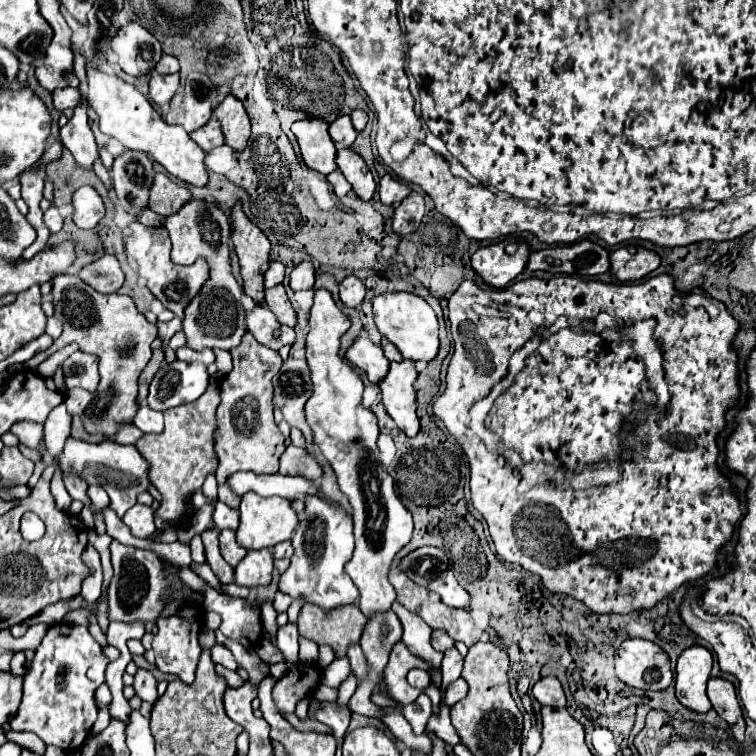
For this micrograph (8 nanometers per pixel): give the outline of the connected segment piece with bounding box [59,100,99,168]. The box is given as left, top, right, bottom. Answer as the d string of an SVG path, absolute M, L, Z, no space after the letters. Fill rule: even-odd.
M85 100L75 110L73 118L61 128L61 142L63 146L73 154L73 158L85 166L85 168L93 168L95 158L99 158L99 150L93 138L93 132L87 124L88 104Z

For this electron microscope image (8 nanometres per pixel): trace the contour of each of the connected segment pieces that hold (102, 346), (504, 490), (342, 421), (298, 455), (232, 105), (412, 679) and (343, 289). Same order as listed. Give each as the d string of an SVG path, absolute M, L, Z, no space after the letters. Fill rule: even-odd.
M61 274L53 280L53 304L55 318L63 322L63 334L51 344L49 350L39 352L29 362L25 362L25 370L37 372L37 366L49 358L59 348L69 342L77 342L79 350L99 356L99 374L101 384L97 392L67 392L65 404L69 414L77 414L87 432L97 432L113 438L117 426L123 422L131 422L137 412L137 378L151 356L151 342L157 338L155 324L147 322L147 318L135 308L129 296L121 294L99 294L91 286L87 286L79 276Z
M659 274L659 276L653 276L653 278L647 278L647 280L643 280L643 282L637 282L637 284L603 284L603 282L597 282L597 280L589 280L589 282L585 282L585 280L579 280L579 278L573 278L573 276L555 276L555 278L551 278L551 280L539 280L539 278L527 278L527 280L521 280L521 282L515 282L515 284L511 284L511 286L509 286L509 288L505 288L505 290L483 290L483 288L479 288L479 286L477 286L477 284L475 284L475 282L471 282L471 280L465 280L465 282L463 282L463 284L461 284L461 286L459 286L459 288L457 288L457 290L455 290L455 294L453 294L453 296L451 296L451 298L449 298L449 304L447 304L447 306L449 306L449 322L451 322L451 334L453 334L453 342L455 342L455 354L453 354L453 358L451 358L451 362L449 362L449 368L447 368L447 384L445 384L445 392L443 392L443 394L441 394L441 396L439 396L439 398L437 398L437 400L435 400L435 404L433 404L433 412L435 412L435 414L437 414L437 416L439 416L439 418L441 418L441 420L443 420L443 422L445 422L445 426L447 426L447 428L449 428L449 432L451 432L451 434L453 434L453 436L455 436L455 439L456 439L456 441L457 441L457 443L458 443L458 444L459 444L459 445L460 445L460 446L461 446L461 447L462 447L462 449L463 449L463 452L464 452L464 455L465 455L465 458L466 458L466 460L467 460L467 463L468 463L468 464L469 464L469 476L470 476L470 480L469 480L469 487L470 487L470 491L471 491L471 500L472 500L472 505L473 505L473 506L475 506L475 510L477 510L477 512L479 512L479 514L481 514L481 516L483 516L483 518L485 518L485 522L487 522L487 526L489 526L489 534L491 534L491 538L493 538L493 544L495 544L495 550L497 550L497 554L499 554L499 556L501 556L501 558L503 558L503 560L505 560L505 562L511 562L511 564L519 564L519 566L521 566L521 568L525 568L525 570L529 570L529 572L533 572L533 574L537 574L537 576L539 576L539 578L541 578L541 582L543 582L543 584L545 584L545 586L547 586L547 588L549 588L549 590L551 590L551 592L561 592L561 594L567 594L567 596L573 596L573 598L577 598L577 600L581 600L581 602L583 602L583 604L585 604L585 606L587 606L587 608L591 608L591 610L593 610L593 612L597 612L597 614L607 614L607 612L617 612L617 614L629 614L629 612L633 612L633 610L649 610L649 608L651 608L651 606L655 606L655 604L657 604L657 602L659 602L659 600L663 600L663 598L665 598L665 596L667 596L667 594L669 594L669 592L673 592L673 590L677 590L677 588L679 588L679 586L683 586L683 584L687 584L687 582L691 582L691 580L695 580L695 578L701 578L701 576L705 576L705 574L707 574L707 572L709 572L709 570L713 570L713 568L715 568L715 562L717 562L717 552L719 552L719 548L721 548L721 546L723 546L723 544L725 544L725 542L727 542L727 540L729 540L729 538L731 538L731 534L733 534L733 526L735 526L735 522L739 522L739 518L741 518L741 510L739 510L739 502L737 502L737 498L733 498L733 496L729 496L729 492L727 492L727 486L725 486L725 484L727 484L727 482L725 482L725 478L723 478L723 474L721 474L721 472L719 472L719 468L717 468L717 454L719 454L719 450L717 450L717 434L719 434L719 432L721 432L721 430L723 430L723 426L725 426L725 410L727 410L727 408L731 408L731 406L733 406L733 404L735 404L735 402L737 402L737 398L739 398L739 386L737 386L737 354L735 354L735 350L733 350L733 348L731 348L731 342L733 342L733 338L735 338L735 332L737 332L737 326L739 326L739 324L737 324L737 320L735 320L735 318L733 318L733 316L731 316L731 314L729 314L729 312L727 312L727 310L725 310L725 306L723 306L723 304L721 304L721 302L719 302L719 304L717 304L717 306L719 306L719 310L721 310L721 312L719 312L719 310L718 310L718 307L717 307L717 306L716 306L716 304L715 304L715 302L713 302L713 301L712 301L712 299L711 299L711 298L710 298L710 299L709 299L709 297L708 297L708 296L707 296L707 295L705 295L705 294L696 294L696 293L694 293L694 294L688 294L688 295L681 295L681 294L675 294L675 286L673 286L673 278L671 278L671 276L669 276L669 274ZM699 300L700 300L700 301L701 301L701 300L702 300L702 307L703 307L703 308L704 308L704 309L705 309L705 310L703 310L703 308L693 308L693 307L690 307L690 309L688 309L688 308L686 308L686 307L682 307L682 309L684 309L684 308L685 308L685 316L679 316L679 305L676 305L676 304L674 304L674 303L673 303L673 301L676 301L676 302L677 302L677 303L680 303L680 302L681 302L681 303L682 303L682 302L683 302L683 303L684 303L684 302L685 302L685 301L699 301ZM609 314L611 314L611 316L613 316L613 318L615 318L615 320L617 320L617 324L619 324L619 328L626 328L626 329L625 329L625 331L624 331L624 334L622 334L622 340L621 340L621 342L619 342L619 336L621 336L621 330L617 330L617 328L611 328L611 330L605 330L605 332L603 332L603 334L601 334L601 336L597 336L597 334L593 334L593 332L575 332L575 330L569 330L569 328L566 328L566 327L568 327L568 325L569 325L569 324L568 324L568 319L567 319L567 318L577 318L577 320L581 320L581 322L595 322L595 324L594 324L594 328L593 328L593 329L592 329L592 331L596 331L596 332L597 332L597 330L599 330L599 333L600 333L600 332L601 332L601 330L603 330L603 325L602 325L602 324L603 324L603 323L611 323L611 322L612 322L612 319L611 319L611 318L610 318L610 315L609 315ZM541 330L547 330L547 332L546 332L546 333L545 333L545 334L544 334L544 335L539 335L539 334L540 334L540 332L541 332ZM655 338L657 338L657 342L661 342L661 344L663 344L663 350L661 350L661 348L657 348L657 344L655 344ZM655 395L656 395L656 397L657 397L657 403L656 403L656 407L652 407L652 408L651 408L651 412L639 412L639 410L645 410L645 408L647 408L647 406L651 406L651 404L653 404L653 402L655 402ZM631 412L639 412L639 414L637 414L637 420L633 420L633 426L631 426L631 454L641 454L641 456L643 456L643 458L639 458L639 460L631 460L631 458L623 458L623 460L621 460L621 472L620 472L620 478L621 478L621 480L619 480L619 482L613 482L613 484L607 484L607 486L619 486L619 488L617 488L617 490L613 490L613 492L611 492L611 494L607 494L607 486L603 486L603 490L593 490L593 489L596 489L596 488L597 488L597 489L598 489L598 488L599 488L599 487L600 487L600 486L601 486L601 485L602 485L602 483L604 483L604 482L603 482L603 481L606 481L606 480L607 480L607 473L605 473L605 474L604 474L604 473L603 473L603 474L602 474L602 472L601 472L601 470L600 470L600 465L602 465L602 466L605 466L605 465L606 465L606 463L607 463L607 462L609 462L609 463L610 463L610 462L611 462L611 463L614 463L614 462L613 462L613 461L610 461L610 460L608 460L608 459L601 459L601 460L600 460L600 461L598 461L598 462L597 462L597 463L595 463L595 464L593 464L593 465L587 465L587 466L586 466L586 467L585 467L585 468L584 468L584 471L583 471L583 472L582 472L582 474L581 474L581 470L583 470L583 466L585 466L585 464L591 464L591 462L595 462L595 460L599 460L599 458L603 458L603 456L609 456L609 458L611 458L611 460L615 460L615 462L619 462L619 458L621 458L621 456L619 456L619 448L621 448L621 440L619 440L619 432L621 432L621 428L623 428L623 426L625 426L625 424L627 424L627 418L629 418L629 416L631 416ZM504 444L507 444L507 446L513 446L513 448L515 448L515 450L517 450L517 454L519 454L519 458L520 458L520 460L521 460L521 461L520 461L520 467L521 467L521 468L522 468L522 467L523 467L523 468L522 468L522 469L521 469L521 472L520 472L520 471L517 471L517 470L513 470L513 468L511 468L511 466L509 466L509 464L507 464L507 460L508 460L508 459L507 459L507 458L506 458L506 457L505 457L505 456L504 456L504 455L503 455L503 454L502 454L502 453L501 453L501 448L502 448L502 447L504 447ZM661 476L665 476L665 478L667 478L667 486L665 486L665 488L663 488L663 486L659 486L659 480L661 480Z
M325 288L315 290L307 334L307 362L311 368L313 394L305 404L305 414L313 430L315 444L331 464L341 492L353 506L355 552L351 562L345 566L345 572L359 588L359 608L369 618L379 610L389 610L395 600L395 590L387 580L387 574L395 554L411 540L413 518L399 500L393 478L381 464L377 448L379 424L375 414L361 402L363 380L339 356L341 336L349 330L349 326L349 316L335 304L331 292Z
M287 446L287 452L281 456L281 474L301 474L309 480L319 480L323 476L321 464L305 450L297 446Z
M227 96L213 110L213 116L221 122L221 128L225 134L225 144L231 146L233 150L241 152L249 140L249 134L251 134L249 116L247 116L243 104L235 96Z
M413 668L413 670L409 670L409 674L407 674L407 682L409 682L411 686L423 690L423 688L429 684L429 674L427 674L427 670Z
M347 276L339 284L339 298L345 306L357 308L365 298L365 284L357 276Z

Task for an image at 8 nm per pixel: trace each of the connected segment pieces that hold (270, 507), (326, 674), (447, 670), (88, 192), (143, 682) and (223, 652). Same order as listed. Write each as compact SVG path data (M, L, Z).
M253 492L241 497L239 506L240 523L236 530L236 541L247 550L261 550L261 548L273 548L279 542L291 540L293 530L297 526L297 514L291 508L291 502L279 496L263 497L255 496Z
M335 659L323 670L321 683L328 687L338 689L350 672L351 665L348 659Z
M451 648L445 658L443 658L443 664L441 664L441 670L443 670L443 686L440 687L441 698L443 698L443 692L445 692L445 686L453 680L457 680L461 676L461 670L463 670L463 656L457 652L457 648Z
M81 186L71 196L73 204L73 222L77 228L95 228L105 214L101 196L91 186Z
M139 668L135 674L135 682L133 682L135 694L143 700L143 702L155 702L157 700L157 682L153 678L153 674L149 670Z
M213 646L213 650L211 650L211 654L213 654L213 662L215 664L221 664L221 666L225 666L225 668L229 668L229 670L236 671L238 668L237 662L235 662L235 658L233 658L233 654L227 650L227 648L223 648L223 646Z

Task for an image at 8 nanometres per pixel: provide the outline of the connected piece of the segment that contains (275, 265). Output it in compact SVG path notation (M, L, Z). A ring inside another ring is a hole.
M271 262L267 274L265 274L265 288L273 288L283 282L285 276L285 266L281 262Z

